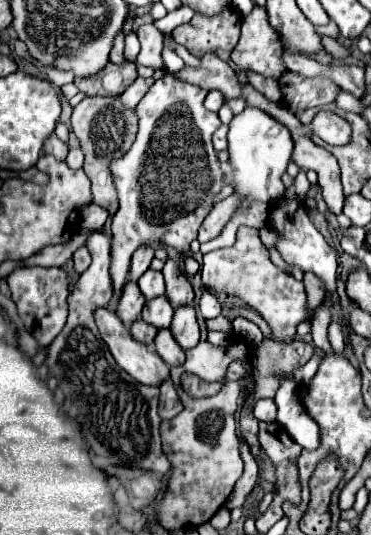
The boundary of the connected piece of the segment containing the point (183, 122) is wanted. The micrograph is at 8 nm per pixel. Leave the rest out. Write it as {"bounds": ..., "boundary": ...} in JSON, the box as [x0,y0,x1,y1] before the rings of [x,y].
{"bounds":[111,75,223,297],"boundary":[[[165,75],[159,81],[155,81],[153,87],[145,93],[145,97],[135,107],[139,115],[139,133],[133,147],[125,153],[125,157],[113,161],[111,165],[111,173],[119,193],[119,211],[115,213],[111,225],[113,229],[111,279],[115,287],[115,297],[119,295],[125,283],[131,255],[139,245],[151,241],[163,241],[167,247],[175,247],[179,253],[189,251],[189,243],[197,239],[197,231],[203,219],[211,213],[213,199],[219,195],[223,187],[223,171],[219,167],[219,159],[215,155],[213,141],[211,141],[211,133],[221,125],[221,119],[217,113],[205,109],[203,105],[205,95],[197,93],[195,89],[203,91],[201,87],[181,81],[175,75]]]}

